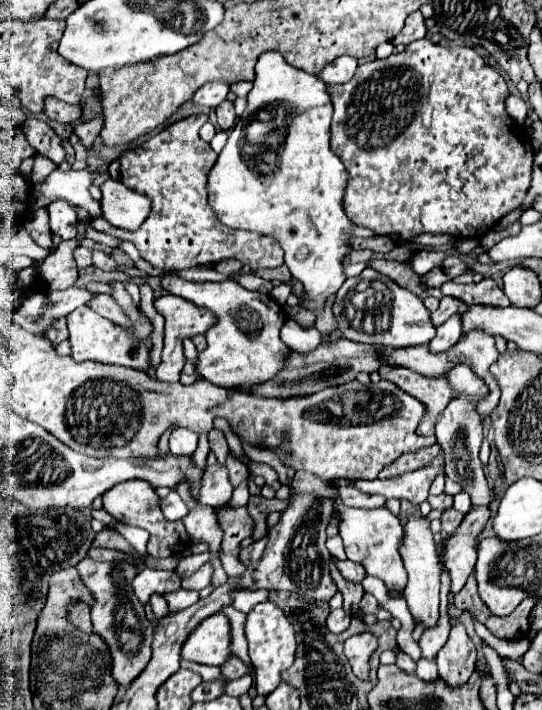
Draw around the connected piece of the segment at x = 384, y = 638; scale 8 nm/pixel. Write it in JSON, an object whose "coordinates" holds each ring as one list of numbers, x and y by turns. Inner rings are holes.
{"coordinates":[[377,621,371,629,373,635,377,635,381,649,395,649,397,647,397,631,391,627,389,621]]}

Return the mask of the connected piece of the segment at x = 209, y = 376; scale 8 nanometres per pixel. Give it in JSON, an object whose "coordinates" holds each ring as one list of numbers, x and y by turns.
{"coordinates":[[169,275,163,277,161,283,169,293,189,299,197,307,209,307,217,315,217,323,205,333,207,349,199,353,197,359,199,377,225,389,249,393,253,385,261,385,285,369,285,357,289,355,289,349,281,341,279,331,287,315,271,295,247,291,233,279,225,279,221,283,191,283]]}

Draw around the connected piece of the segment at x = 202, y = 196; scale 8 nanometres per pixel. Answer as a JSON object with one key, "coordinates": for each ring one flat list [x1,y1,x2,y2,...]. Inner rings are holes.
{"coordinates":[[191,115,181,119,161,133,149,139,149,147,145,145,129,145,133,149,125,149,119,157,121,163,121,181,153,199,153,209,149,219,135,233,111,227,103,217,91,221,91,227,103,233,109,233,117,239,131,241,141,257,149,261,153,267,179,271,207,263,219,263,221,259,233,257,251,269,261,267,281,267,283,251,277,239,257,235,251,231,229,229,221,225,215,211,207,203,207,173,217,161,217,153,199,137,199,129,205,125,207,115]]}

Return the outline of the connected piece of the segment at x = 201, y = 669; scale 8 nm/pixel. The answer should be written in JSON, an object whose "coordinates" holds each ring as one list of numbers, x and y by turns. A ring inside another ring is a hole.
{"coordinates":[[182,659,180,666,185,669,189,669,196,673,200,673,203,681,223,681,225,684,228,683,228,680,224,679,221,675,220,667,212,667,203,664,198,664,195,662,190,662]]}

